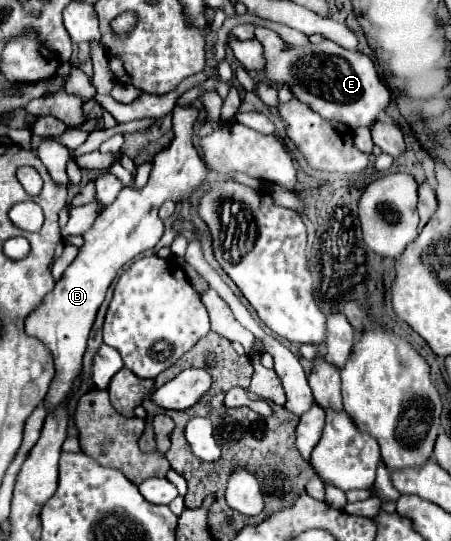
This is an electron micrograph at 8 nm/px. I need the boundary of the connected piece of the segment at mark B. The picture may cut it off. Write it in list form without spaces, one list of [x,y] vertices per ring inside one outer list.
[[[176,104],[172,110],[172,122],[174,122],[174,140],[172,144],[160,152],[154,158],[154,168],[148,184],[142,190],[134,188],[122,188],[118,198],[96,218],[92,228],[82,234],[84,246],[80,248],[74,262],[66,268],[64,276],[56,282],[54,290],[42,300],[40,308],[32,312],[26,320],[26,332],[30,336],[40,338],[54,354],[56,364],[56,376],[50,384],[50,390],[46,394],[48,410],[52,412],[60,400],[70,392],[72,380],[76,378],[82,356],[86,352],[86,342],[92,330],[92,324],[96,320],[96,312],[100,304],[104,302],[106,290],[116,278],[118,270],[132,258],[136,258],[140,252],[154,248],[163,235],[165,226],[158,220],[158,210],[164,200],[182,202],[184,196],[192,194],[200,184],[206,180],[206,166],[202,158],[198,156],[198,150],[194,146],[196,138],[196,126],[190,128],[196,116],[200,116],[202,106],[194,104]]]

